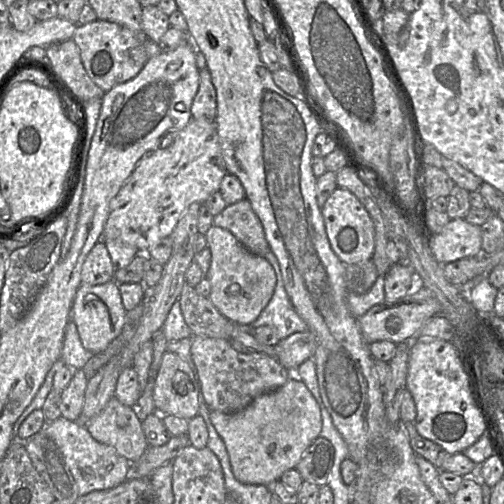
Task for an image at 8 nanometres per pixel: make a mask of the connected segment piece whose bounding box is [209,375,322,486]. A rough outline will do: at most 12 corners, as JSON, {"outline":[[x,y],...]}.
{"outline":[[292,375],[235,413],[210,410],[234,477],[271,486],[320,436]]}

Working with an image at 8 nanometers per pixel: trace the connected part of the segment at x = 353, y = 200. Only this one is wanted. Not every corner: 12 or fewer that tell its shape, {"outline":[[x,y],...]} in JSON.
{"outline":[[337,186],[321,207],[343,263],[372,258],[374,225],[352,192]]}

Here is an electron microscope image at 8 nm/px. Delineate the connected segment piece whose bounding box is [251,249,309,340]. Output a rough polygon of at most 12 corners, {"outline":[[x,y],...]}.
{"outline":[[264,258],[276,274],[272,298],[253,328],[269,326],[279,339],[309,330],[287,295],[278,259]]}

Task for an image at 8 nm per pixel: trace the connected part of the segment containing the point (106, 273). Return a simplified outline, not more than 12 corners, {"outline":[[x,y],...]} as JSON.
{"outline":[[104,242],[87,255],[81,284],[114,280],[115,268]]}

